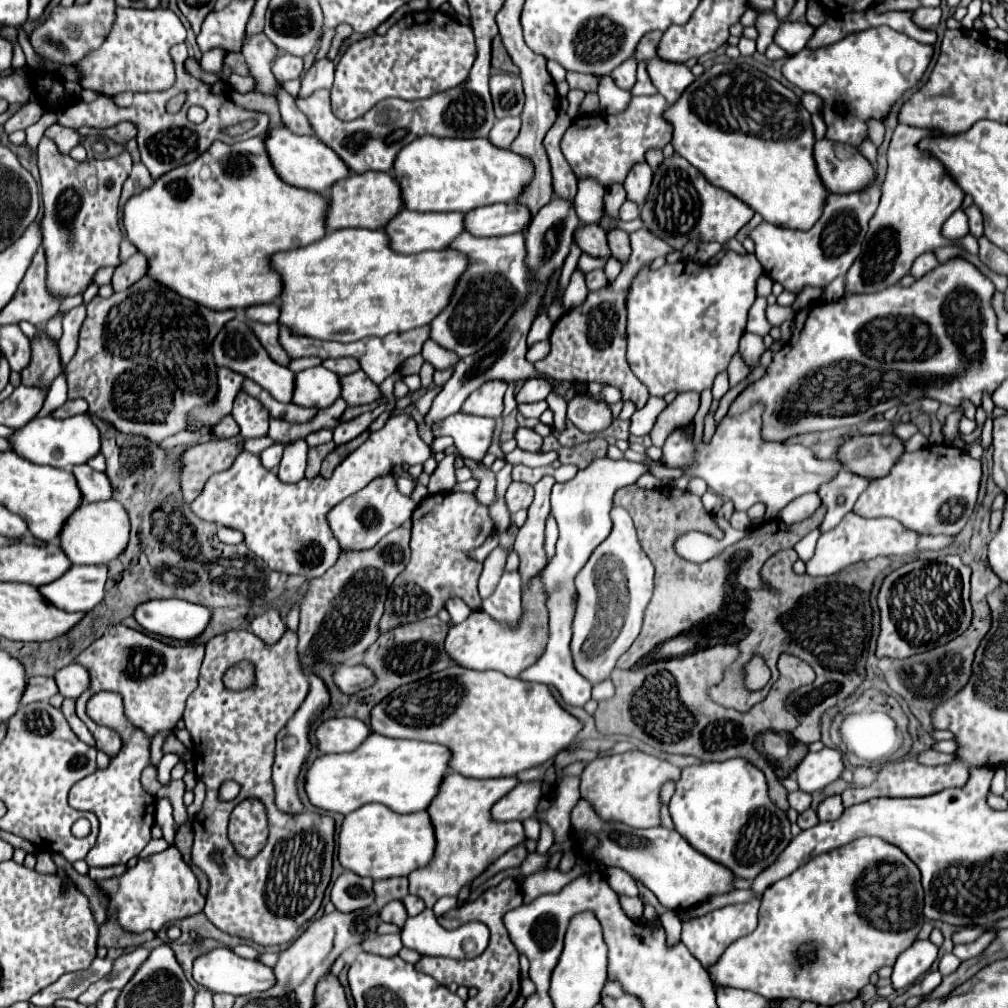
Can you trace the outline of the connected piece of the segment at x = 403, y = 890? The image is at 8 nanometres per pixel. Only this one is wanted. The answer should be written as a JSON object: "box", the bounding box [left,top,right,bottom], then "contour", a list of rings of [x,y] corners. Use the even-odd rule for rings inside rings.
{"box":[374,877,409,909],"contour":[[[392,877],[384,881],[374,881],[374,893],[376,893],[376,907],[382,909],[386,903],[392,900],[401,900],[409,894],[407,877]]]}

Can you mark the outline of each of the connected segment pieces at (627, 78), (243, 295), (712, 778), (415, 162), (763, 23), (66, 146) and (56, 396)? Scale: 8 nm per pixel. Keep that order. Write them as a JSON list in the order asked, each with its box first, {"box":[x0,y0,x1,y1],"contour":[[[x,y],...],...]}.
[{"box":[610,59,636,89],"contour":[[[628,59],[624,61],[622,65],[618,65],[610,77],[614,79],[614,83],[620,87],[620,89],[632,89],[634,83],[636,83],[636,61],[634,59]]]},{"box":[124,137,328,311],"contour":[[[252,137],[246,141],[238,141],[234,145],[226,145],[222,141],[214,141],[212,147],[200,155],[196,161],[176,167],[170,173],[162,175],[160,179],[154,181],[154,185],[134,197],[128,199],[128,203],[124,205],[124,227],[126,227],[126,235],[128,239],[138,247],[140,253],[144,253],[150,261],[150,269],[148,275],[154,277],[160,283],[166,283],[166,287],[170,287],[172,291],[176,291],[182,297],[188,297],[204,307],[210,307],[214,311],[224,311],[224,309],[246,309],[252,305],[262,305],[262,303],[274,303],[278,299],[278,295],[282,295],[284,283],[280,279],[280,273],[272,267],[270,257],[278,251],[290,251],[290,249],[298,249],[298,247],[306,247],[318,239],[322,239],[328,233],[326,227],[326,217],[328,217],[328,197],[320,195],[316,191],[308,191],[308,189],[300,189],[294,185],[284,183],[284,179],[280,179],[280,175],[276,173],[268,151],[266,151],[266,143],[264,137]]]},{"box":[668,759,792,879],"contour":[[[728,759],[728,761],[710,761],[700,765],[690,765],[682,769],[680,781],[676,783],[676,793],[668,805],[674,829],[700,853],[710,857],[716,863],[728,867],[736,877],[756,879],[764,869],[768,869],[780,853],[788,847],[792,833],[790,821],[784,811],[780,811],[768,797],[768,783],[764,773],[750,763],[748,759]]]},{"box":[392,137,534,211],"contour":[[[420,137],[400,151],[392,167],[410,211],[460,211],[516,201],[534,177],[528,157],[496,147],[490,139]]]},{"box":[756,13,780,53],"contour":[[[772,13],[758,15],[758,19],[756,19],[756,31],[758,31],[756,47],[760,53],[764,53],[768,49],[768,45],[774,43],[774,33],[778,27],[780,27],[780,21]]]},{"box":[46,123,82,153],"contour":[[[58,123],[50,125],[46,129],[46,133],[60,147],[60,151],[64,151],[64,153],[68,153],[72,147],[76,147],[80,143],[80,137],[82,137],[76,129],[68,129],[68,127],[62,127]]]},{"box":[40,375,66,417],"contour":[[[58,375],[54,381],[52,381],[52,387],[50,387],[50,393],[44,401],[44,407],[40,409],[40,417],[42,415],[50,415],[50,411],[58,405],[62,405],[66,401],[66,381],[64,381],[64,375]]]}]

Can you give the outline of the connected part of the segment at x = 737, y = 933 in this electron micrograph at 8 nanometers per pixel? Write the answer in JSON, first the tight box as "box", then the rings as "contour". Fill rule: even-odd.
{"box":[682,899,760,969],"contour":[[[760,899],[748,901],[744,905],[726,905],[704,917],[694,917],[690,921],[684,921],[682,923],[682,943],[702,963],[704,969],[710,969],[712,965],[716,965],[716,961],[720,959],[720,955],[726,951],[726,947],[730,943],[734,943],[736,939],[740,939],[744,935],[750,935],[756,929],[758,905],[760,905]]]}

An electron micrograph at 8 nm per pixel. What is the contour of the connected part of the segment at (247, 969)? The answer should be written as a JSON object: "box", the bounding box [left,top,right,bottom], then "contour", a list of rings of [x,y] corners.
{"box":[192,947,276,995],"contour":[[[226,947],[212,949],[204,955],[200,955],[194,961],[192,975],[206,989],[216,991],[216,993],[230,993],[230,995],[248,995],[248,993],[256,993],[256,991],[268,991],[276,985],[276,975],[274,975],[272,967],[266,967],[258,961],[242,959],[232,949],[226,949]]]}

